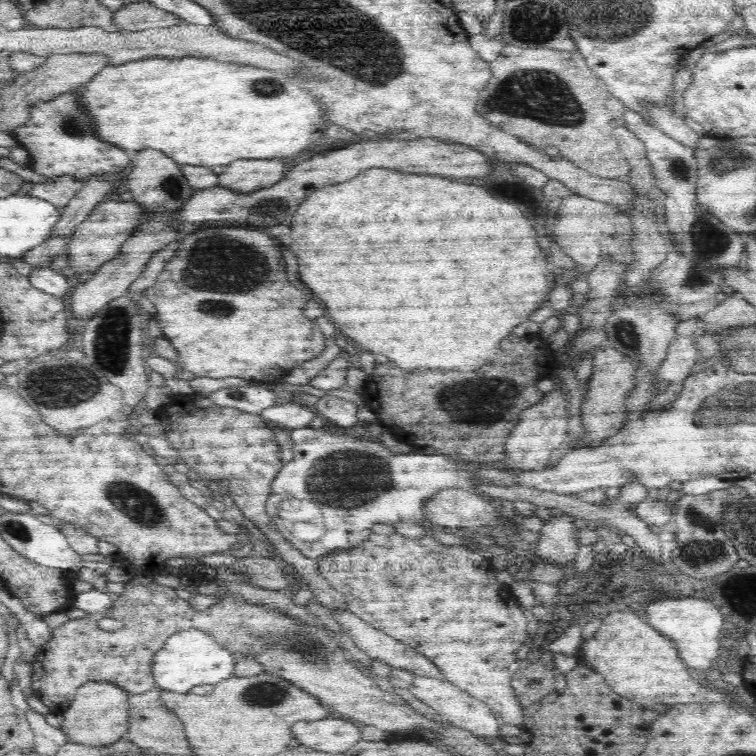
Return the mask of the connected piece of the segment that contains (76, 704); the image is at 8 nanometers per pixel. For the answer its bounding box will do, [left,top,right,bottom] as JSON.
[60,681,129,746]

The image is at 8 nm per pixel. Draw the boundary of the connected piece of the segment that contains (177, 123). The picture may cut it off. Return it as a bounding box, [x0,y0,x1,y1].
[75,57,328,168]

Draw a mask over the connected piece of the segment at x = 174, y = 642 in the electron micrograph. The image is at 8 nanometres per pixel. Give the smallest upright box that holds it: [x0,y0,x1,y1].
[150,628,237,694]

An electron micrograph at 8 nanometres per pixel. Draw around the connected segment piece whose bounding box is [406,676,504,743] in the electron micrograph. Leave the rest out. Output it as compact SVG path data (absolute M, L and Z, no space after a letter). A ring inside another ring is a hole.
M414 676L414 682L406 691L407 696L418 698L440 714L442 718L449 720L452 725L469 730L481 738L497 738L496 742L503 741L500 734L500 722L498 716L493 713L486 704L468 694L465 690L454 686L448 680L438 680L437 678Z

